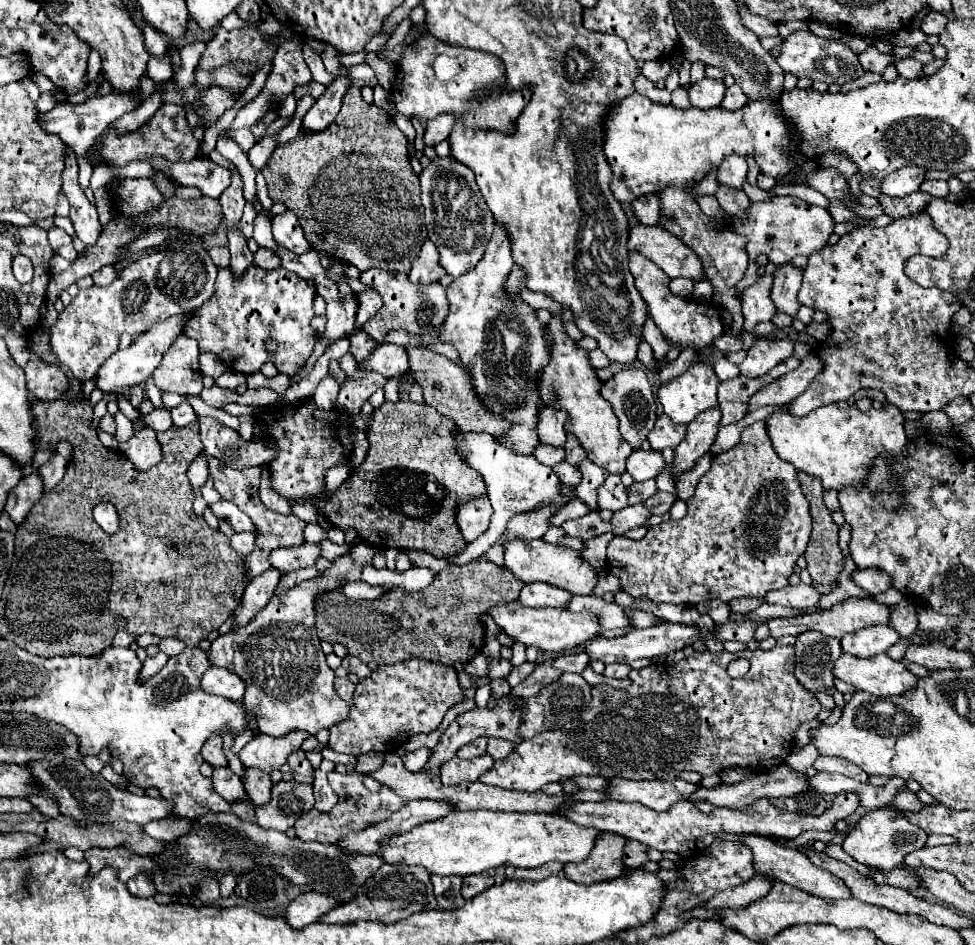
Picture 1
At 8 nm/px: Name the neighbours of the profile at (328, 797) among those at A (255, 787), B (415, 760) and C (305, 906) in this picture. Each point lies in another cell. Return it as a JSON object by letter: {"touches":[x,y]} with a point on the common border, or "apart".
{"A":"apart","B":"apart","C":"apart"}

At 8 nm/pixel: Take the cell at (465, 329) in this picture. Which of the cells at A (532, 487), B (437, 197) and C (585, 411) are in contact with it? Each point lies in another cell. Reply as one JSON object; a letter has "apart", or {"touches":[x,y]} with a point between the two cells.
{"A":{"touches":[512,449]},"B":{"touches":[481,256]},"C":{"touches":[543,366]}}

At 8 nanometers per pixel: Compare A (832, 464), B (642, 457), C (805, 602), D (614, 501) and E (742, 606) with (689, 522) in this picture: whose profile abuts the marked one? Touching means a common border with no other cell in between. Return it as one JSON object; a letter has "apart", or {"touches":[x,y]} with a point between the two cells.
{"A":{"touches":[775,450]},"B":"apart","C":{"touches":[775,589]},"D":"apart","E":{"touches":[745,596]}}

